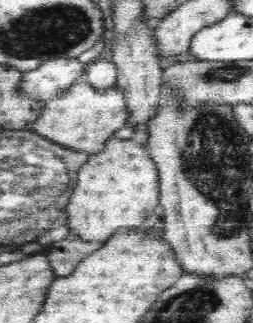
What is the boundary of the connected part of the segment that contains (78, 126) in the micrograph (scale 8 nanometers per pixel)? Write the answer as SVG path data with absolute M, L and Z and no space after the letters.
M75 82L59 97L44 104L31 132L66 150L91 156L102 152L105 142L114 137L116 130L124 128L128 116L124 109L121 93L116 86L101 93L85 83Z

